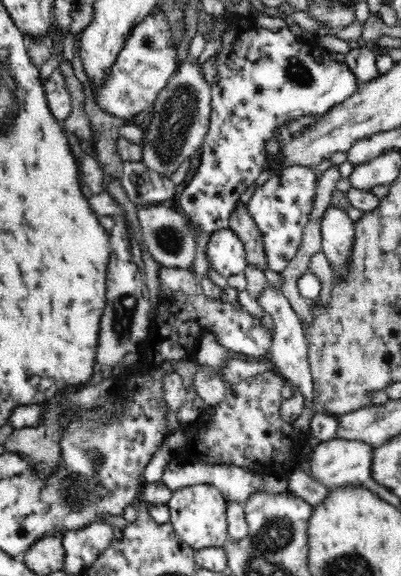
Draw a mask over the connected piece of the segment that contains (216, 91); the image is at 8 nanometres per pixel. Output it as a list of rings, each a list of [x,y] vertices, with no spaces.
[[[252,17],[230,19],[230,25],[222,33],[222,49],[212,57],[212,63],[216,69],[216,81],[210,83],[210,125],[202,141],[200,165],[176,203],[178,209],[190,217],[188,221],[194,223],[194,229],[206,231],[208,235],[230,227],[228,219],[240,201],[240,195],[258,181],[268,165],[268,145],[274,141],[272,133],[276,129],[308,115],[324,117],[358,91],[356,77],[346,63],[336,63],[322,47],[298,39],[290,27],[268,29]]]

